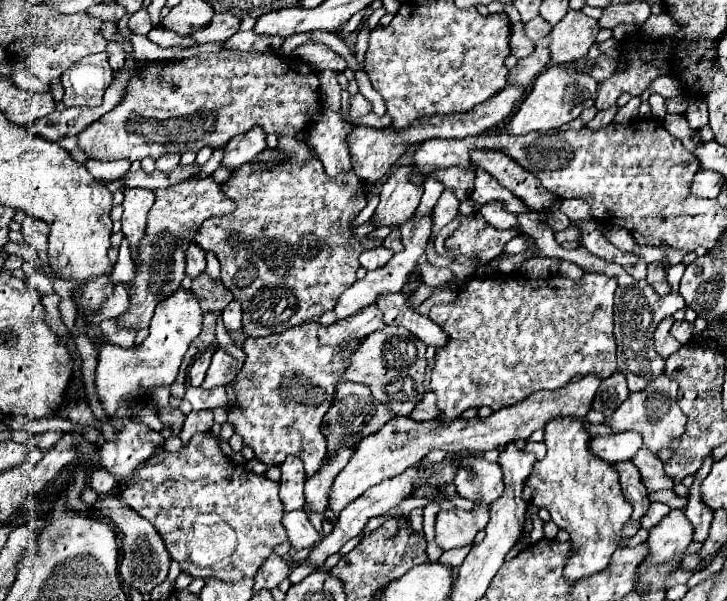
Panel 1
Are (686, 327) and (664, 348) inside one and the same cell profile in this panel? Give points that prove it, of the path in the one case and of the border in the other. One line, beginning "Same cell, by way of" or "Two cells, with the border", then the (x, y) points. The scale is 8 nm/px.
Two cells, with the border (675, 321), (673, 323), (673, 326), (671, 327), (670, 332), (671, 335), (675, 339), (677, 339), (679, 343), (682, 343), (682, 345)

